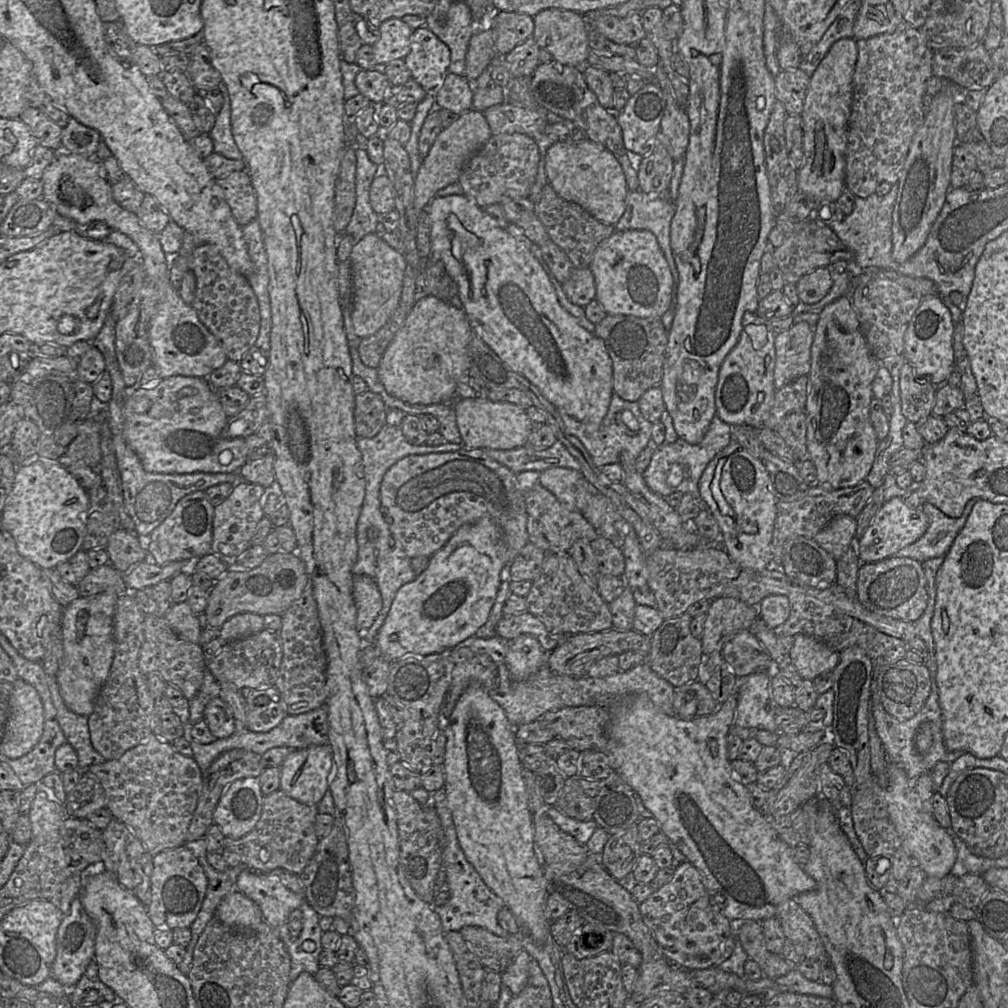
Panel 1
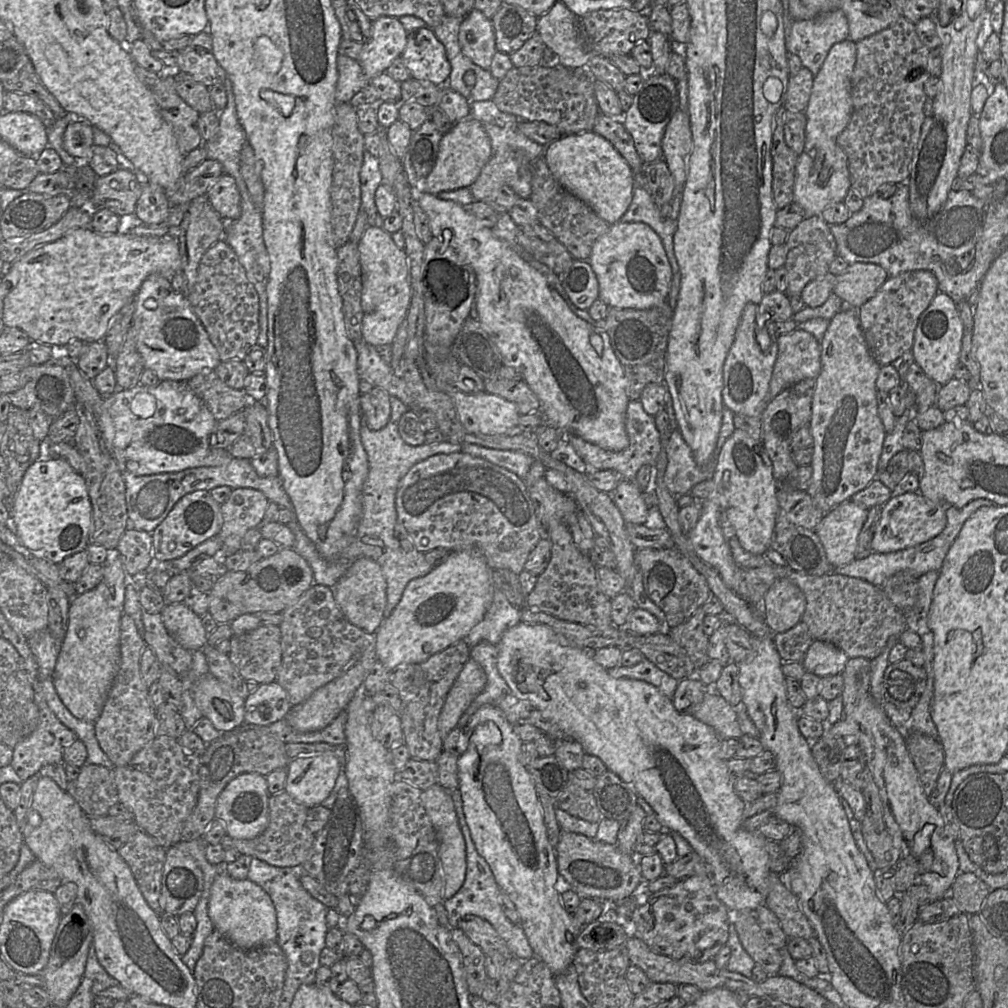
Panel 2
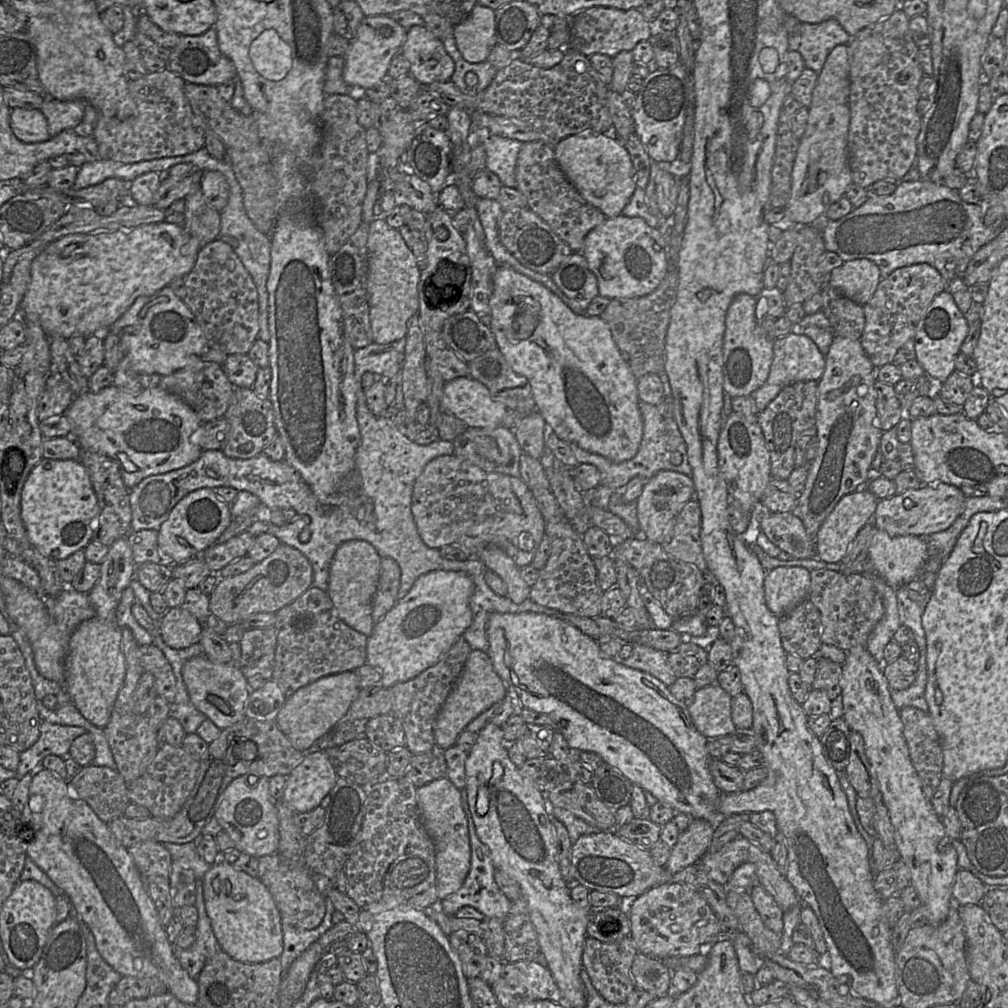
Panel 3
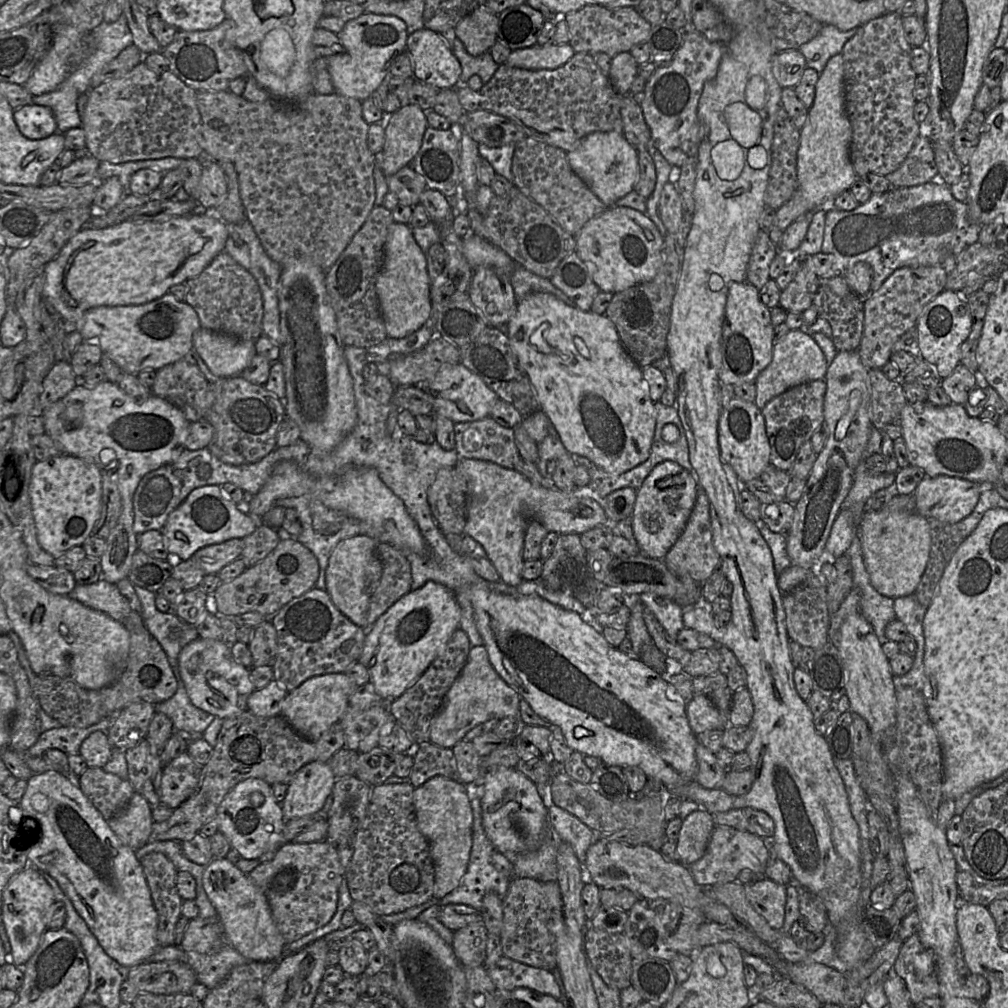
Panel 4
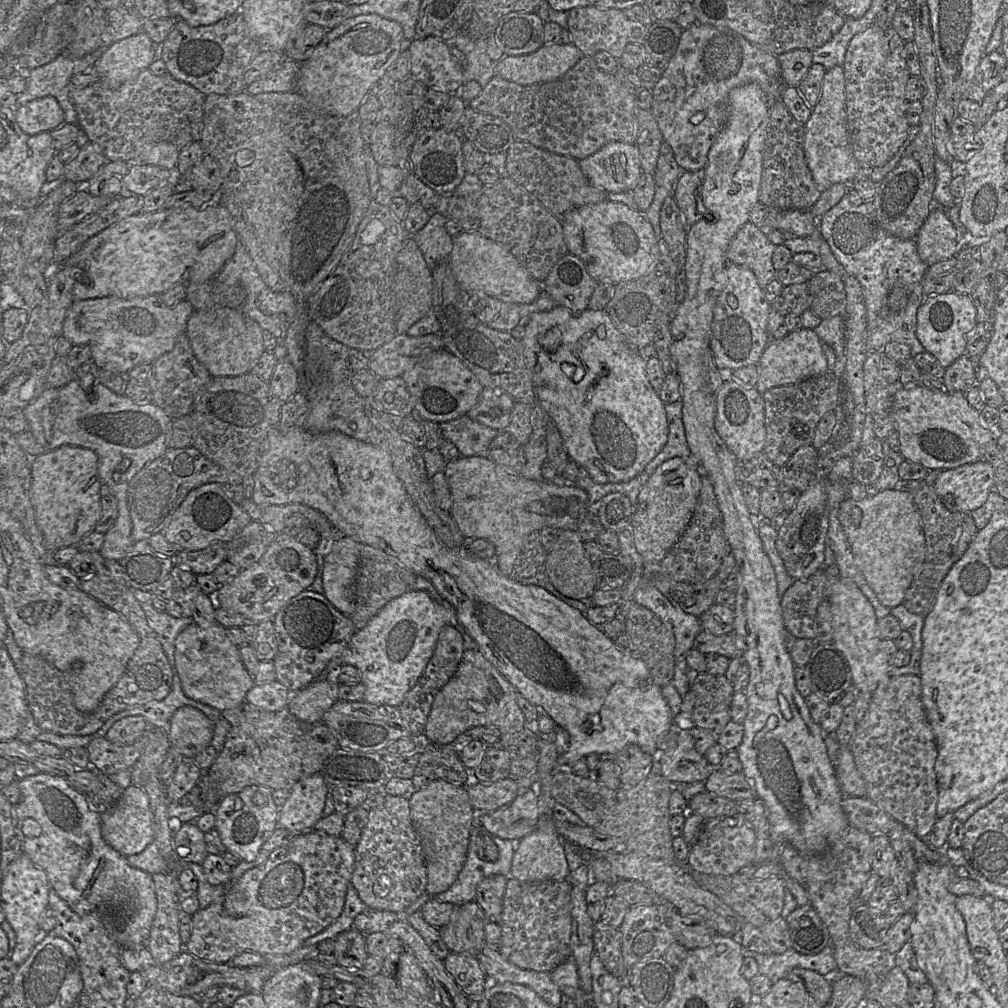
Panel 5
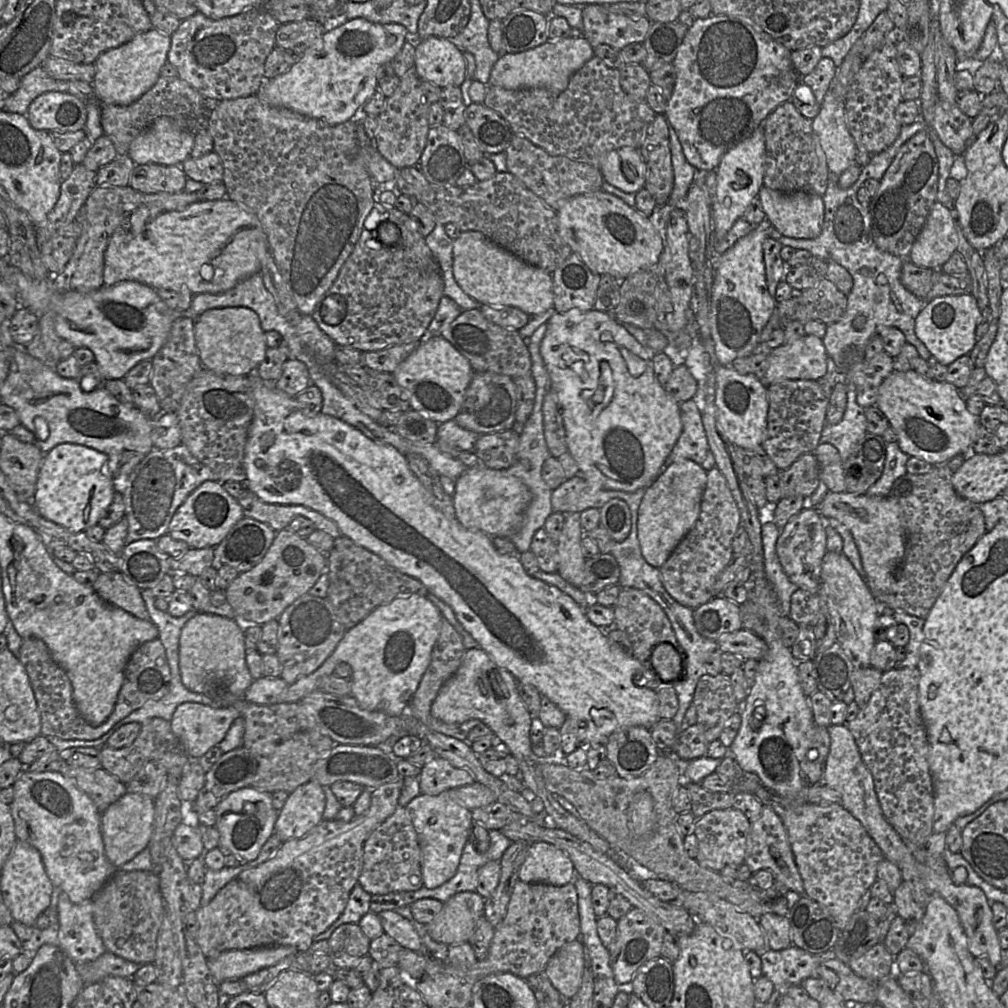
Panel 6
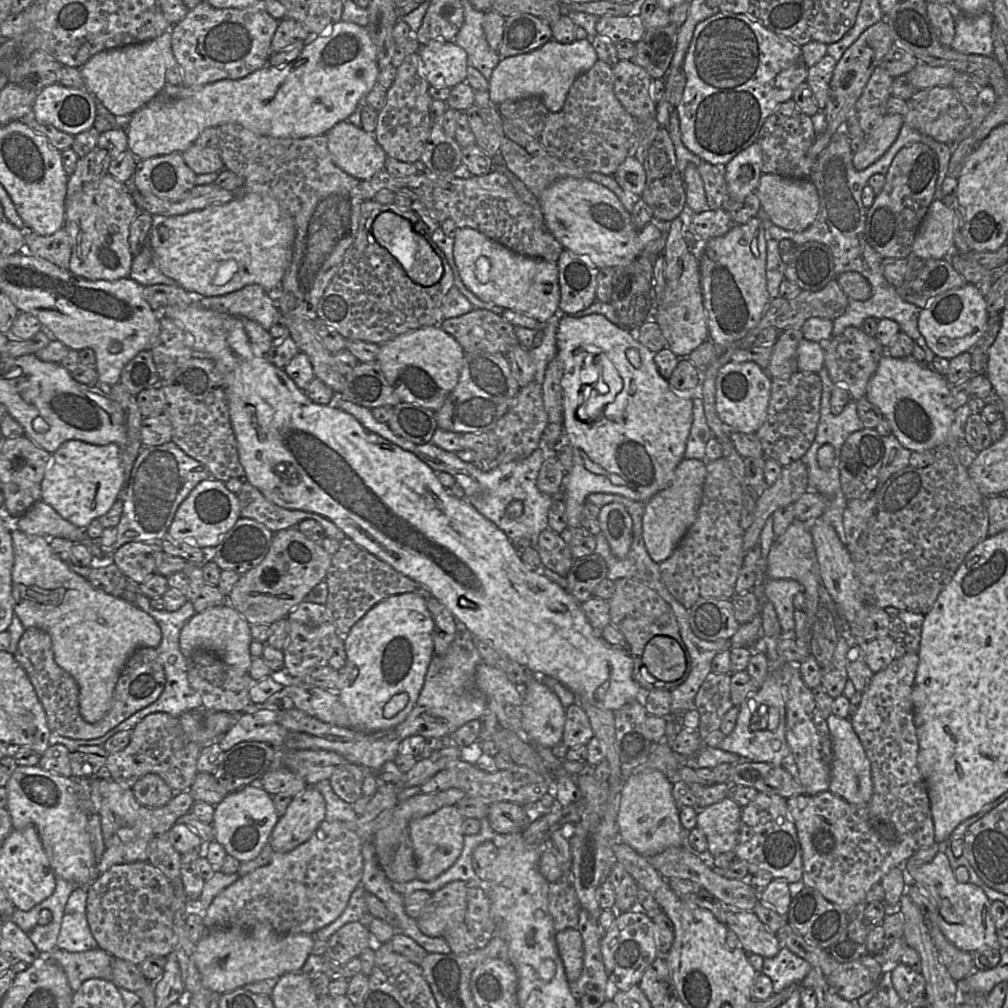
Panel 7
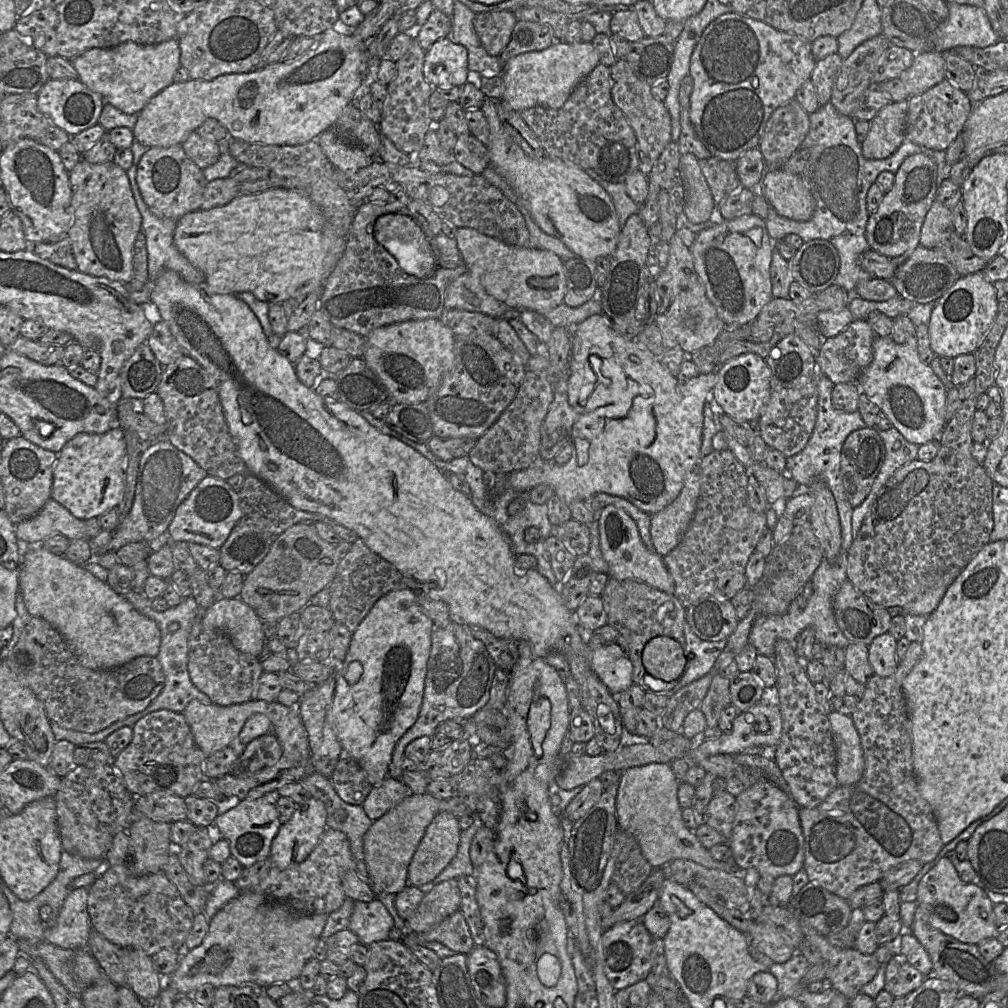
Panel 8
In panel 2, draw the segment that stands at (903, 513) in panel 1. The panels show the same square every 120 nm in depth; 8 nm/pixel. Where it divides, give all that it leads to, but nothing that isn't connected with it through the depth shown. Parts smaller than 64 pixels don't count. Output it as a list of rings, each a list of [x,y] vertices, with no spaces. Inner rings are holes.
[[[919,490],[892,496],[881,508],[881,516],[871,542],[872,552],[895,552],[931,540],[946,527],[946,509],[950,506],[926,499]]]

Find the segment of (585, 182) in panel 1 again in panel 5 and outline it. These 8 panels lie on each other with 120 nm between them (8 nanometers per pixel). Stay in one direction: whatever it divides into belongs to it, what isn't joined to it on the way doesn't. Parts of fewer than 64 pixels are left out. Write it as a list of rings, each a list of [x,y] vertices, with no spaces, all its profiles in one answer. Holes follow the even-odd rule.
[[[609,142],[594,154],[578,160],[589,181],[597,188],[608,193],[632,191],[638,184],[641,174],[641,159],[635,144]]]

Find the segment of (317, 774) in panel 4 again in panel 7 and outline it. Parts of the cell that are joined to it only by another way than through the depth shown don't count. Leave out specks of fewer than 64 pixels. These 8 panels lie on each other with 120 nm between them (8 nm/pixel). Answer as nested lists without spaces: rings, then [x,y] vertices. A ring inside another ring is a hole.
[[[307,786],[292,798],[286,812],[279,817],[272,830],[269,843],[275,852],[289,852],[307,841],[325,820],[326,804],[322,794],[314,787]]]

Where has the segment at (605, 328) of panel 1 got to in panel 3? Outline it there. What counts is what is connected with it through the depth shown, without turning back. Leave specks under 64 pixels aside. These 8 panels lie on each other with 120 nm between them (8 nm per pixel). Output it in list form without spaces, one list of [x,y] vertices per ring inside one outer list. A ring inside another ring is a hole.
[[[669,267],[653,292],[641,297],[611,299],[600,315],[609,325],[614,342],[637,379],[648,373],[659,374],[664,371],[666,334],[670,311],[676,298],[677,283],[677,268]]]

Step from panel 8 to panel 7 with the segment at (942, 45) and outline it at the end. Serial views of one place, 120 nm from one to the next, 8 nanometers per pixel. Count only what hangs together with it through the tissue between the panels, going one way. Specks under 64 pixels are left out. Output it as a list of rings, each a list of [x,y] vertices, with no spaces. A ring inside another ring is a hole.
[[[990,11],[974,16],[955,13],[955,36],[951,48],[962,54],[992,56],[993,16]]]

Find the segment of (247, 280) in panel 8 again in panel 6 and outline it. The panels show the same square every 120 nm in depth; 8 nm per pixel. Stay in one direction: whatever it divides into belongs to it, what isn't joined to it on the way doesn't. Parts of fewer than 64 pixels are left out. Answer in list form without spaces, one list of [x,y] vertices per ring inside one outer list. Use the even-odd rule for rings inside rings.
[[[228,198],[199,201],[181,211],[164,212],[148,223],[139,234],[130,231],[128,215],[128,226],[114,232],[105,251],[103,284],[112,286],[131,280],[147,284],[155,290],[188,289],[193,295],[217,294],[233,288],[255,273],[260,273],[260,259],[266,254],[267,245],[267,236],[256,215]]]

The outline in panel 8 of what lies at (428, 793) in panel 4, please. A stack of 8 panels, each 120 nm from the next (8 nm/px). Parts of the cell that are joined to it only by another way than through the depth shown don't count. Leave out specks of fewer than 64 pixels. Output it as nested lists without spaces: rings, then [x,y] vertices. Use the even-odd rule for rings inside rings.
[[[439,812],[428,825],[408,867],[408,885],[421,887],[432,882],[458,852],[459,818]]]

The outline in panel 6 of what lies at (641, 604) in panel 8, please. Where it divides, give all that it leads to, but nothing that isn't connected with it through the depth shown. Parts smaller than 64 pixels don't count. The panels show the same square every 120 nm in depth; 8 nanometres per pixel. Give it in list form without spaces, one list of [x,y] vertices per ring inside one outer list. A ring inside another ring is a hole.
[[[621,588],[614,605],[614,626],[623,631],[631,643],[631,655],[644,667],[644,672],[633,678],[634,684],[657,690],[661,687],[672,687],[673,682],[664,682],[655,673],[651,663],[653,648],[663,642],[673,645],[679,654],[685,658],[685,651],[676,639],[671,622],[661,606],[644,591],[636,588]]]

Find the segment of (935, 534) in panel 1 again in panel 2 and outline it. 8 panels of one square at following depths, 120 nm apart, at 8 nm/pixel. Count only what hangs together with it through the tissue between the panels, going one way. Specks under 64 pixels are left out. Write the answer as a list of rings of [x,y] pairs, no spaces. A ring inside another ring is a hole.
[[[976,499],[969,502],[961,509],[950,506],[946,509],[947,524],[944,530],[936,537],[916,546],[905,548],[903,550],[890,553],[871,552],[869,556],[863,559],[854,559],[849,564],[833,568],[831,572],[849,576],[852,578],[863,579],[877,587],[881,587],[883,583],[894,574],[900,571],[909,571],[916,577],[920,577],[929,571],[940,571],[943,561],[947,555],[949,548],[957,538],[962,526],[970,516],[982,506],[995,505],[988,499]]]

